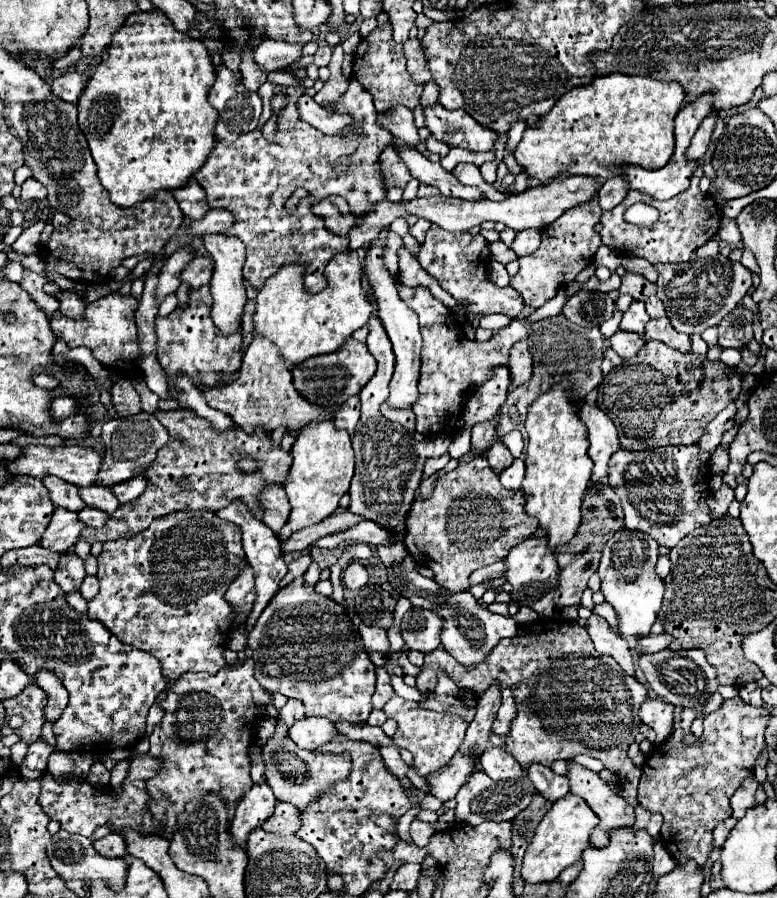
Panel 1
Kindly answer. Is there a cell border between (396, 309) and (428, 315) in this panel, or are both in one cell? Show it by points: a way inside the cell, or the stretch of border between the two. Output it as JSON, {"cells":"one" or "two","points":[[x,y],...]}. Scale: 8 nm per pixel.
{"cells":"two","points":[[397,280],[399,296],[417,314],[422,334],[418,383],[419,394]]}

